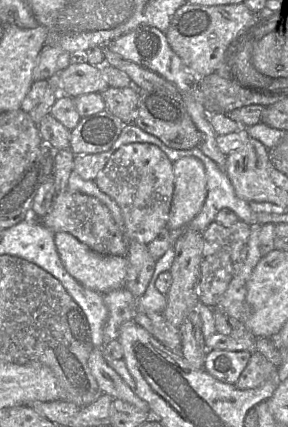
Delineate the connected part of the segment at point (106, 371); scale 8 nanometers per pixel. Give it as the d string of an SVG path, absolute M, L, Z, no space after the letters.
M94 347L91 351L88 366L102 393L107 394L112 399L128 402L142 411L150 411L148 404L109 366L103 357L101 348Z

